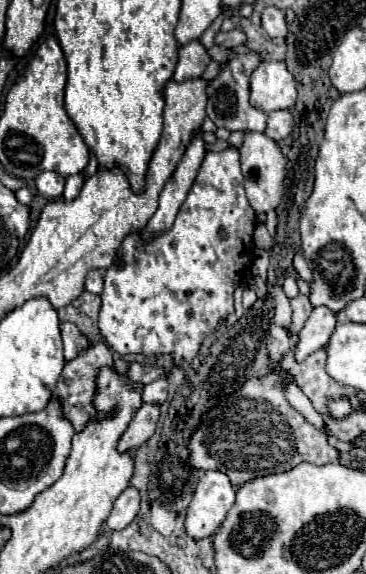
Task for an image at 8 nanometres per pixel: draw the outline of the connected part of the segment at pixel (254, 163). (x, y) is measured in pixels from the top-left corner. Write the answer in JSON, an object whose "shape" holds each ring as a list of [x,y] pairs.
{"shape":[[[248,132],[240,148],[240,162],[242,162],[246,196],[254,212],[264,214],[268,210],[276,210],[280,204],[280,198],[284,196],[284,178],[286,178],[286,160],[278,144],[262,132]]]}

